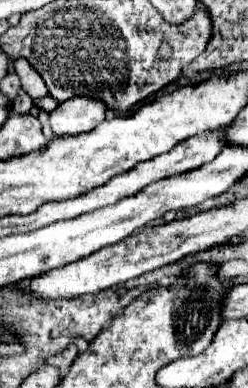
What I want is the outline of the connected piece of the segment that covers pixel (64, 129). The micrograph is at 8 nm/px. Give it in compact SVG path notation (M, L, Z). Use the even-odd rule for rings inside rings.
M75 96L63 104L59 104L51 114L53 136L71 136L93 130L99 122L105 120L109 108L103 102L87 96Z

